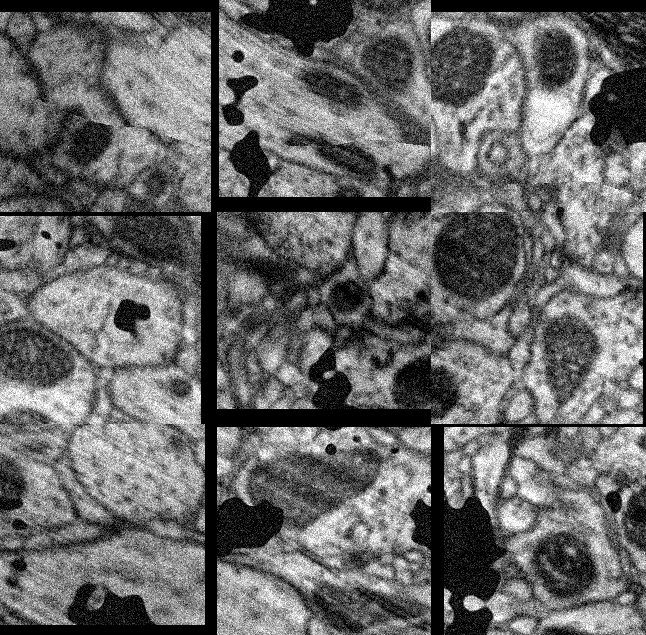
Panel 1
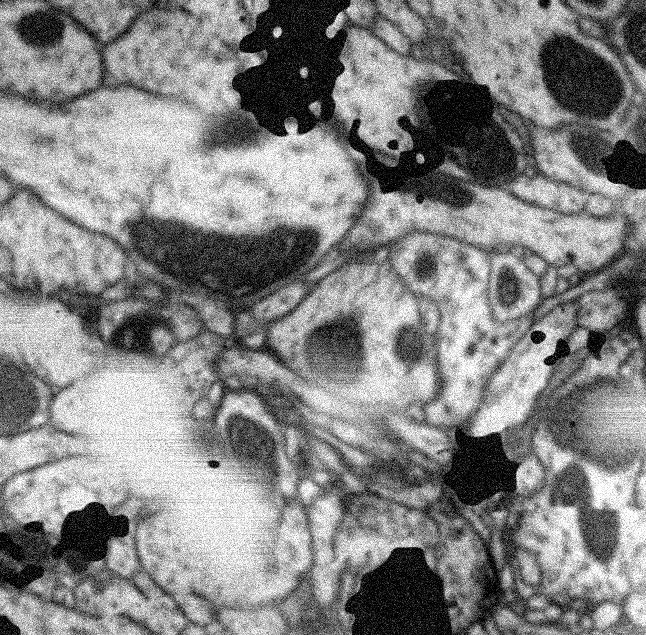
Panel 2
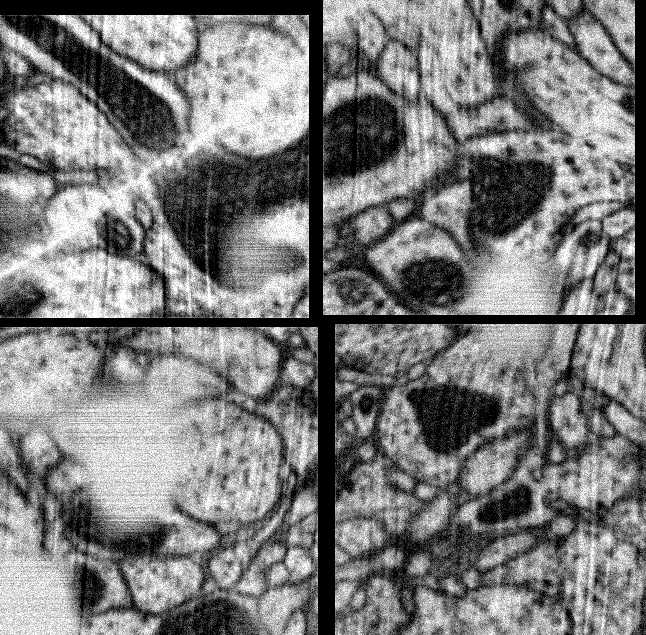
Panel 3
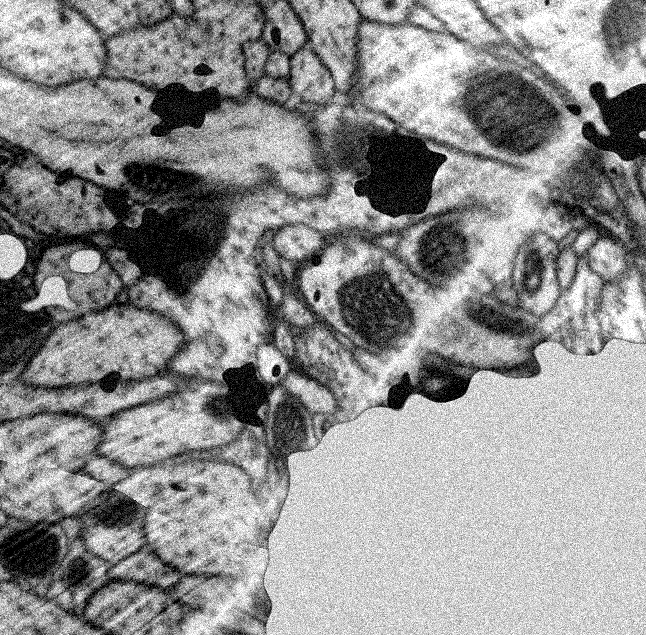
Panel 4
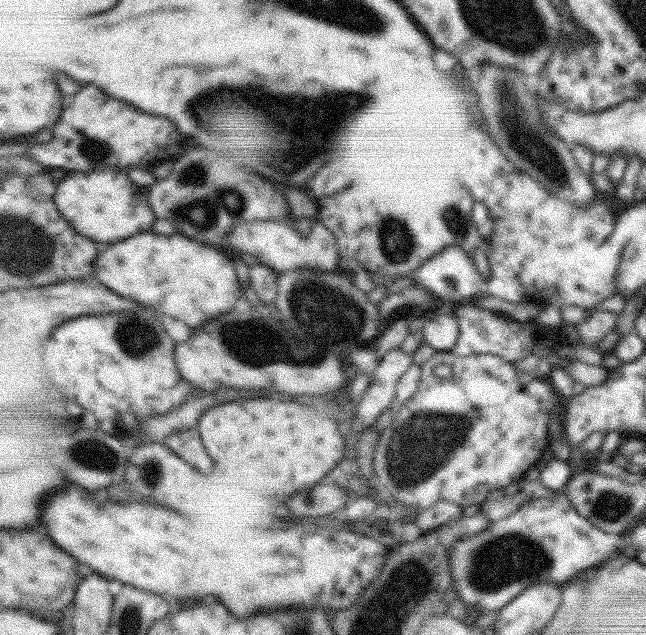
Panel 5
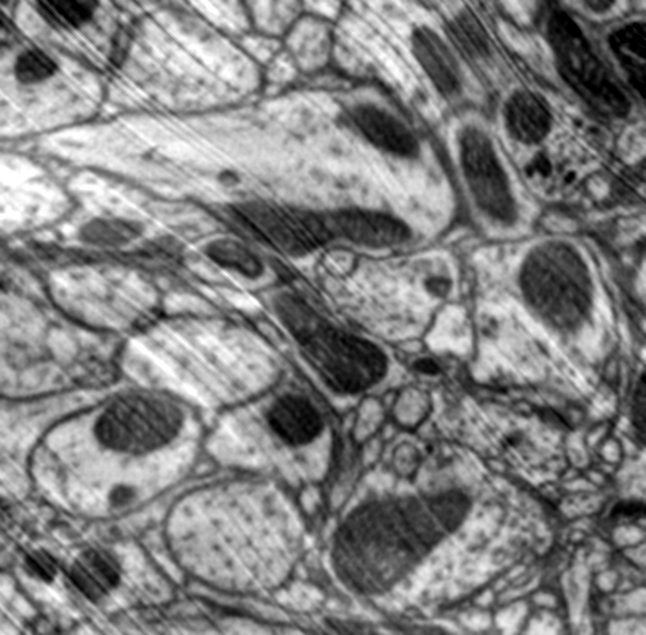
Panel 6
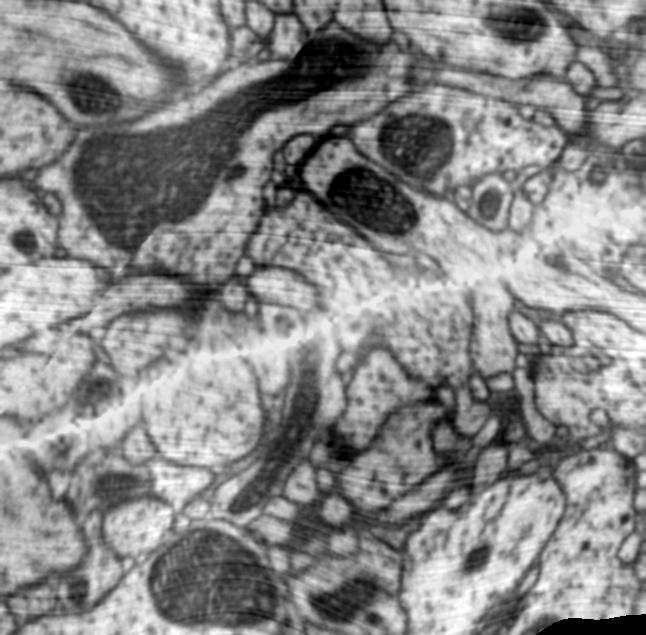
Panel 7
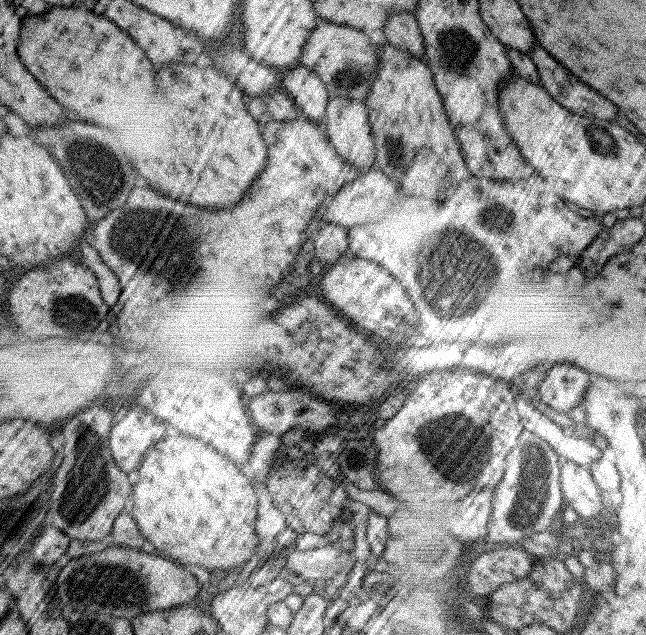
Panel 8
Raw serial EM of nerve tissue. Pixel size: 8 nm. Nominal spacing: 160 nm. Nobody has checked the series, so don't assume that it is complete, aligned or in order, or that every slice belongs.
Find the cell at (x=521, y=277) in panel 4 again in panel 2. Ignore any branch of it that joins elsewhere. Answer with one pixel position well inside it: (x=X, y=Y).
(x=515, y=292)

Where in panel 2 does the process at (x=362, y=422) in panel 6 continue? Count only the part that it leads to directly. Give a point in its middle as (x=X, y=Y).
(x=292, y=546)

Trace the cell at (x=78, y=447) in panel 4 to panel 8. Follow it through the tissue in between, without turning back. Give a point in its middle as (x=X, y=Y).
(x=5, y=461)

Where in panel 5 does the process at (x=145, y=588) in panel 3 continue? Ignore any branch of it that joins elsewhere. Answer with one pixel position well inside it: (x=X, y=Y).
(x=159, y=475)

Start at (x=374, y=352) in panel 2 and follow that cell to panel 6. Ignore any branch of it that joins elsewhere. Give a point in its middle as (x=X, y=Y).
(x=388, y=299)

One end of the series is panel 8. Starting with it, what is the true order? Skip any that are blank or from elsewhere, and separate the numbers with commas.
8, 3, 7, 4, 2, 5, 6, 1

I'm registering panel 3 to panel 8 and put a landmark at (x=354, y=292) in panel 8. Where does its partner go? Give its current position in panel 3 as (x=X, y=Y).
(x=388, y=263)

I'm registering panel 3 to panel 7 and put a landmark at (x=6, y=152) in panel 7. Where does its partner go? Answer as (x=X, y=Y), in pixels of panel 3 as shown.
(x=95, y=166)

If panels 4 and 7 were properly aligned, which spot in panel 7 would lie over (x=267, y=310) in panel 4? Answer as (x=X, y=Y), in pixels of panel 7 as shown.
(x=260, y=208)

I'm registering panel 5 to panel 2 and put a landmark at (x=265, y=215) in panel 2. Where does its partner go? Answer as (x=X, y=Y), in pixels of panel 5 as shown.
(x=301, y=70)

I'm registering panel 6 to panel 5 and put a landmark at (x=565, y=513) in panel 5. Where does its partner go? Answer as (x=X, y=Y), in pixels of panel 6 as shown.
(x=543, y=610)

